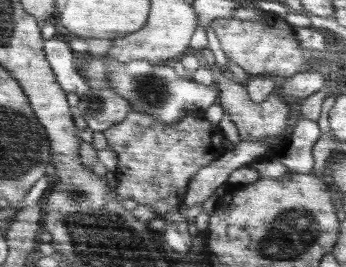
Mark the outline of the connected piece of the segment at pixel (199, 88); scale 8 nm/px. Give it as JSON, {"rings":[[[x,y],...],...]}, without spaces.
{"rings":[[[67,37],[69,47],[78,55],[85,55],[90,59],[96,58],[103,62],[105,68],[105,79],[109,81],[109,89],[113,93],[117,93],[119,97],[123,97],[127,103],[131,103],[131,112],[149,113],[155,121],[169,125],[169,123],[177,123],[181,117],[195,113],[195,111],[203,111],[211,107],[215,103],[215,99],[219,97],[217,90],[217,81],[213,81],[213,85],[205,86],[193,80],[193,73],[184,70],[182,75],[177,74],[171,65],[156,65],[147,61],[131,61],[126,65],[121,65],[115,59],[108,57],[92,57],[89,52],[89,46],[83,39],[69,39]]]}

